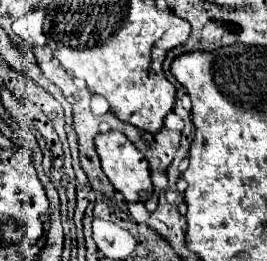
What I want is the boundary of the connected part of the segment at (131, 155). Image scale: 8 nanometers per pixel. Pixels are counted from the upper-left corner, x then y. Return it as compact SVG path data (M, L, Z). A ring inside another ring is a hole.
M108 131L108 133L96 135L94 145L96 145L96 151L100 155L102 171L110 179L114 189L120 191L128 203L134 203L134 201L144 203L144 201L148 201L154 187L152 187L152 181L150 181L148 161L140 155L140 151L136 151L136 147L132 147L132 143L128 143L128 139L120 131Z

